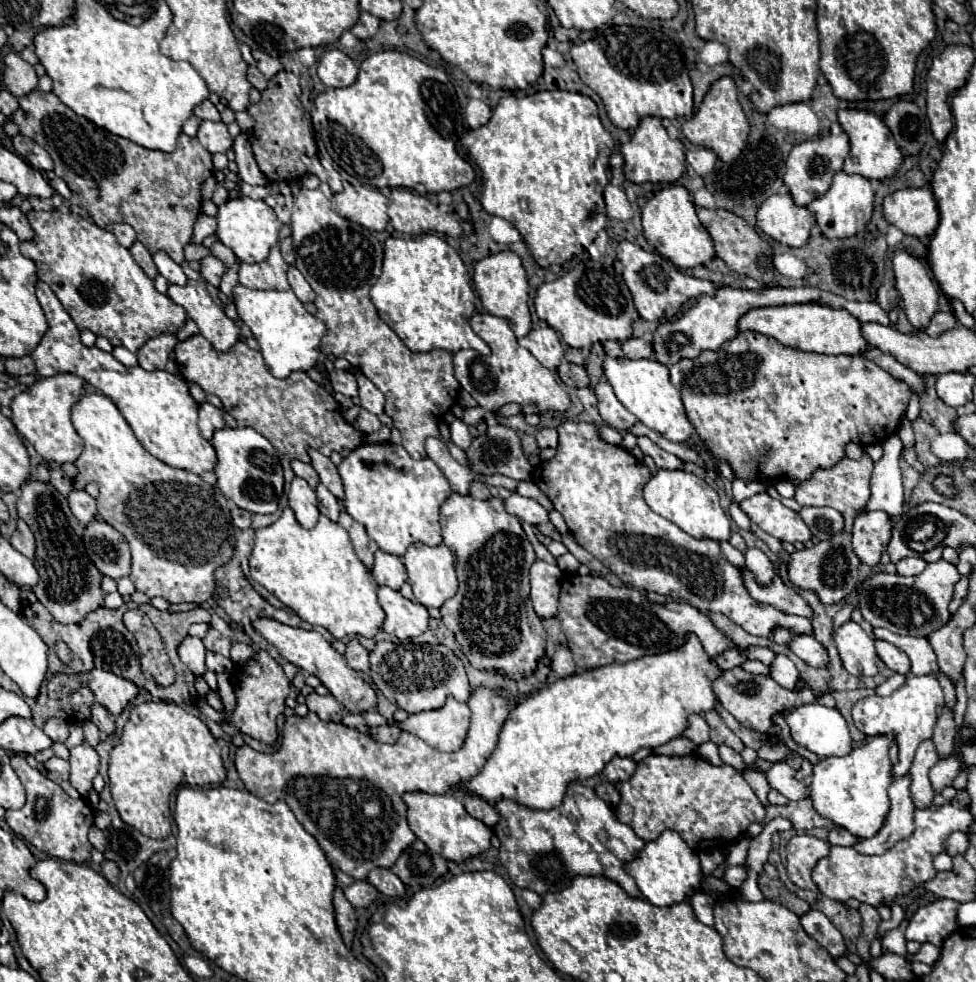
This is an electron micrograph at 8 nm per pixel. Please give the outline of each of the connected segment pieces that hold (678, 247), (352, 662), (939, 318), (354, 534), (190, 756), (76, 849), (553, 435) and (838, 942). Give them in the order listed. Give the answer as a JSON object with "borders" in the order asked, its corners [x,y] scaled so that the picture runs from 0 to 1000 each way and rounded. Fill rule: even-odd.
{"borders":[[[[683,189],[675,193],[659,212],[659,236],[663,246],[679,261],[685,263],[694,273],[704,275],[722,269],[733,261],[731,244],[722,230],[712,218],[712,208],[700,189]]],[[[360,650],[356,656],[356,664],[353,670],[358,674],[358,678],[366,684],[378,684],[378,664],[368,656],[366,650]]],[[[960,318],[954,326],[954,332],[950,334],[952,342],[962,342],[970,336],[976,336],[981,332],[981,324],[976,318]]],[[[349,519],[349,525],[347,525],[345,532],[358,542],[360,552],[362,552],[362,558],[364,558],[368,570],[380,580],[382,578],[382,564],[386,560],[386,554],[376,546],[374,538],[366,530],[362,530],[353,519]]],[[[147,715],[134,723],[122,758],[112,766],[112,800],[124,835],[165,855],[175,849],[173,813],[183,800],[226,798],[231,782],[222,754],[198,727],[173,715]]],[[[13,768],[11,780],[28,807],[28,817],[19,825],[5,827],[5,835],[7,835],[9,843],[17,851],[22,851],[30,859],[34,859],[38,866],[42,866],[54,874],[79,878],[79,880],[89,878],[93,872],[93,866],[95,866],[93,857],[89,855],[89,847],[95,841],[95,823],[91,821],[91,817],[87,817],[85,813],[79,813],[79,815],[73,813],[60,798],[52,796],[40,784],[32,782],[24,768]]],[[[554,436],[548,440],[550,454],[556,456],[571,456],[571,438],[569,436]]],[[[831,927],[827,931],[821,933],[821,943],[825,945],[825,949],[837,957],[853,976],[860,976],[868,969],[866,957],[862,953],[862,949],[851,941],[851,937],[839,929],[839,927]]]]}

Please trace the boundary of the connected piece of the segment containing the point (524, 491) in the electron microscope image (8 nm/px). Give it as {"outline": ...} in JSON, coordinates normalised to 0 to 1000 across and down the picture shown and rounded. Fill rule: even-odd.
{"outline":[[[532,491],[532,493],[530,493],[530,501],[532,501],[534,505],[538,505],[538,507],[546,507],[546,509],[550,509],[560,521],[567,519],[565,509],[550,497],[548,491]]]}

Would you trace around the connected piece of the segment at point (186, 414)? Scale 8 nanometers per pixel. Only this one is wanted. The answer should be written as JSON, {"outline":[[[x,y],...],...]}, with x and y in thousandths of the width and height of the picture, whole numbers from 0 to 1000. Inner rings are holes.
{"outline":[[[38,287],[36,291],[38,305],[46,318],[50,336],[46,338],[44,346],[32,360],[36,367],[40,383],[54,383],[58,379],[73,379],[81,385],[95,391],[99,397],[103,397],[108,403],[116,407],[116,411],[122,415],[130,432],[134,434],[136,442],[144,450],[144,454],[155,460],[165,470],[188,477],[200,483],[218,479],[222,473],[220,456],[214,448],[210,448],[204,442],[202,436],[202,415],[204,411],[198,407],[194,399],[194,391],[188,383],[175,381],[169,377],[157,377],[151,379],[144,373],[130,375],[122,367],[116,365],[116,360],[101,356],[99,352],[85,352],[81,346],[81,336],[75,330],[73,322],[67,318],[54,295],[46,287]]]}

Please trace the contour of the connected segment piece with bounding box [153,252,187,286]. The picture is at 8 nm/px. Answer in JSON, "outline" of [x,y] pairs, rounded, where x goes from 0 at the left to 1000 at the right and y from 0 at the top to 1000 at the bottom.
{"outline":[[[161,257],[161,259],[157,259],[157,265],[159,265],[159,269],[161,269],[163,279],[169,281],[173,289],[183,289],[183,291],[188,291],[188,289],[192,287],[192,281],[188,279],[185,271],[179,269],[169,257]]]}

